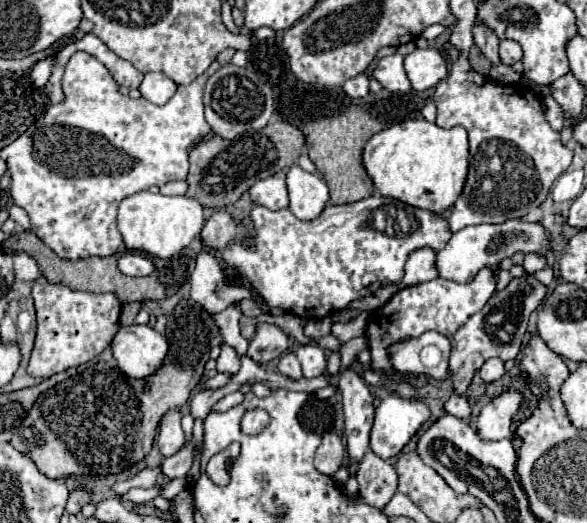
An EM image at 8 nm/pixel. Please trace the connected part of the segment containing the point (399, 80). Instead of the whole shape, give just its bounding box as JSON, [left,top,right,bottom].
[368,43,414,93]

